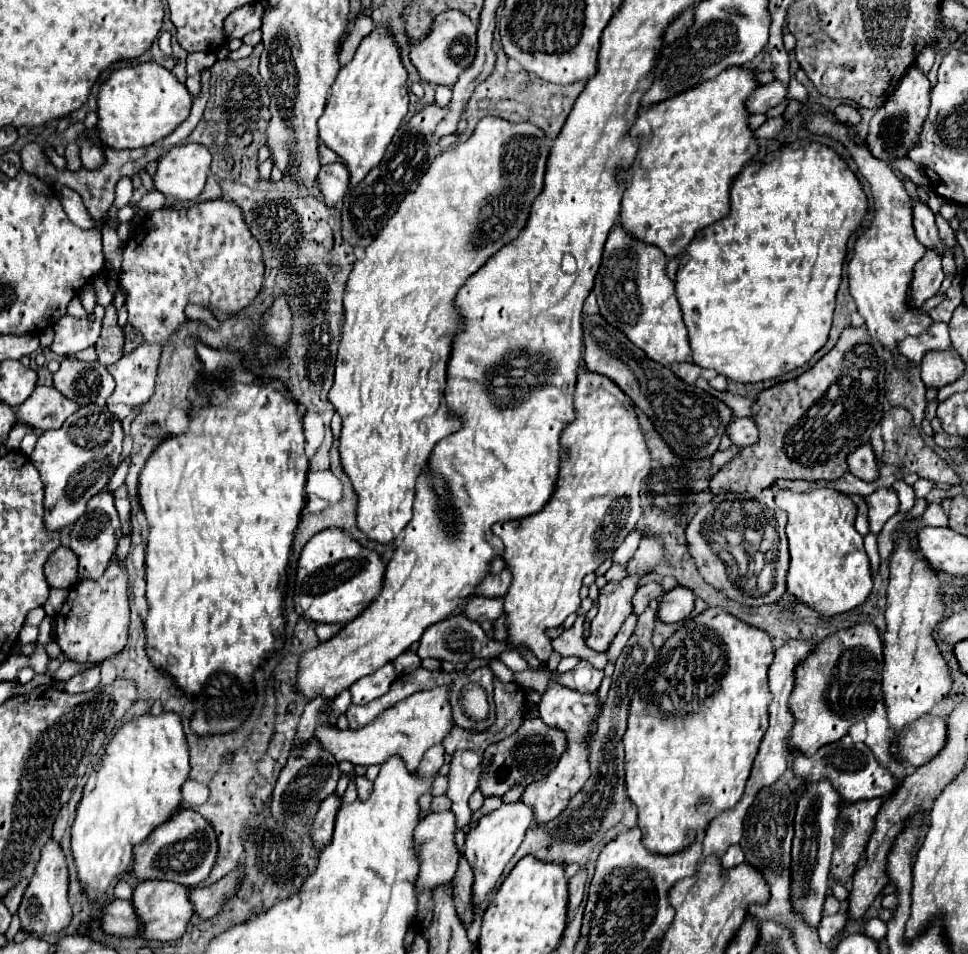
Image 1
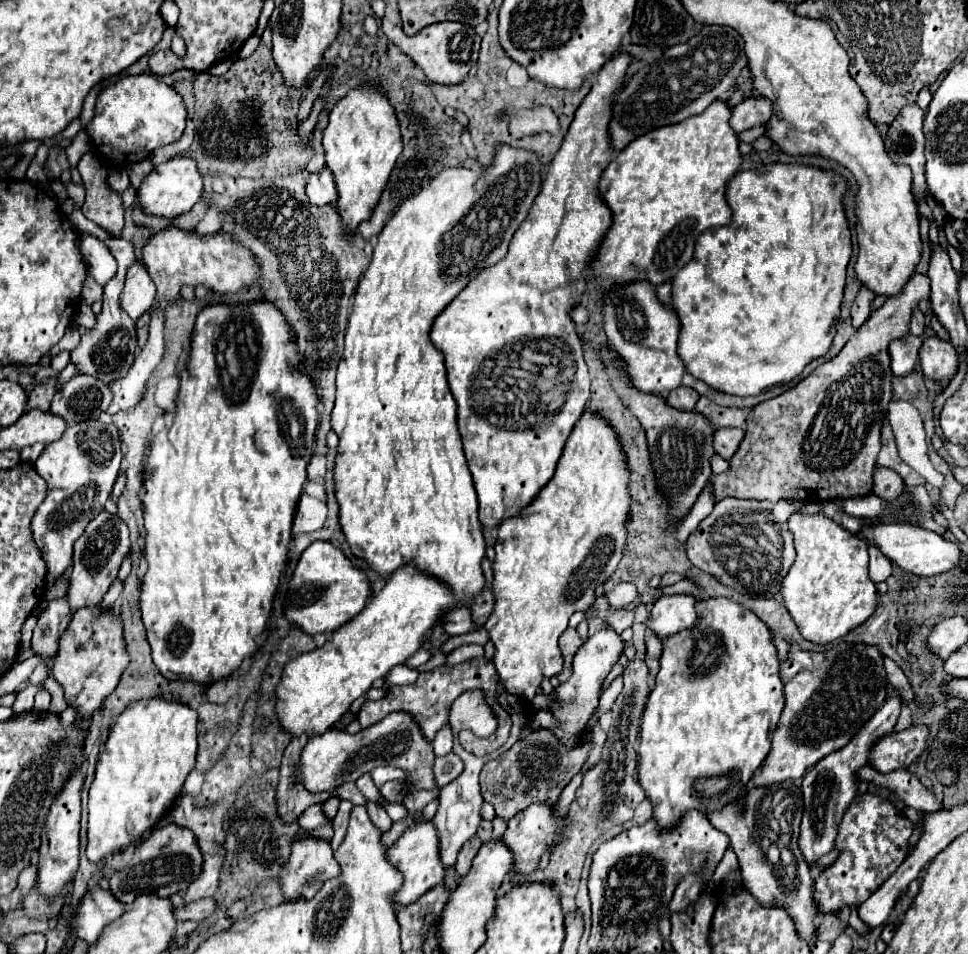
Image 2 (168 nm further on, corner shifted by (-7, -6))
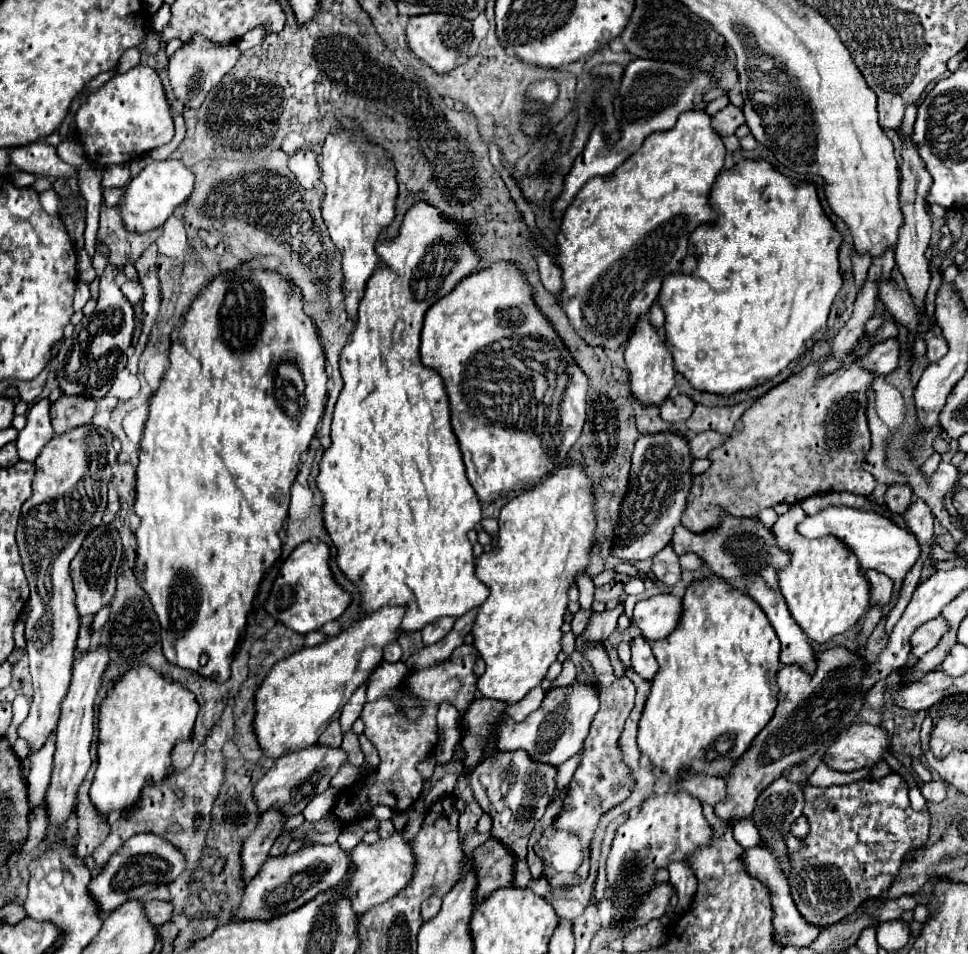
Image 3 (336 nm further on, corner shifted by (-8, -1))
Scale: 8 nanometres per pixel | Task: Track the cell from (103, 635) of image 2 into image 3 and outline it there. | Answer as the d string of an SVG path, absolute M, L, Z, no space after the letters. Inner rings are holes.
M96 647L88 653L76 655L74 669L72 669L72 683L66 699L62 701L62 717L56 731L56 755L54 755L54 769L52 779L46 791L48 803L48 817L50 821L62 825L76 805L76 791L84 781L90 769L90 741L92 741L92 727L94 727L94 699L98 695L102 673L108 667L108 651L104 647Z

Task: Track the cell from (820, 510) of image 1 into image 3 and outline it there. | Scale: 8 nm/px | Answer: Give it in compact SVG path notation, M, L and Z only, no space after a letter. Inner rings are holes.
M798 503L790 507L786 515L780 515L772 527L780 549L790 551L790 563L778 571L780 591L788 603L788 609L802 631L816 643L828 643L832 637L856 627L864 617L870 601L870 587L860 573L858 559L836 537L804 539L796 531L796 523L804 519L804 511Z

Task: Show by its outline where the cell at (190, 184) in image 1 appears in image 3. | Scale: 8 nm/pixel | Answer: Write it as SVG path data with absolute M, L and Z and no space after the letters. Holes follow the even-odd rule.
M152 161L146 165L138 177L134 177L124 187L124 197L118 203L120 217L126 231L146 233L156 227L162 227L164 221L174 213L174 209L190 197L194 189L194 173L182 161Z

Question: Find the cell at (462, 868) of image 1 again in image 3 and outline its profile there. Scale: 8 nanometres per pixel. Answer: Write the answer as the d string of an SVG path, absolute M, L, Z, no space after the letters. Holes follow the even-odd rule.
M476 801L466 803L466 809L460 815L460 837L464 837L468 831L474 831L478 819L482 817L482 809Z

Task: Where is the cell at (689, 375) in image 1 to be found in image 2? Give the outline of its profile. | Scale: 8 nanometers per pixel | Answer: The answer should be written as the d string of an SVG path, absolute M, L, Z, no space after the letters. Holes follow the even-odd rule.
M679 386L679 388L675 388L675 390L671 390L667 394L667 402L673 408L679 408L679 410L691 410L691 408L695 408L697 400L699 400L697 390L693 390L689 386Z

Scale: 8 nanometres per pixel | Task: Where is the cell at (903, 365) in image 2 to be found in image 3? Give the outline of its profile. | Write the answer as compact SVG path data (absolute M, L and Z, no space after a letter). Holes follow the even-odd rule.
M888 339L884 343L870 347L870 351L864 357L860 357L860 365L866 371L872 371L874 375L888 375L898 365L898 353L900 353L898 341Z

